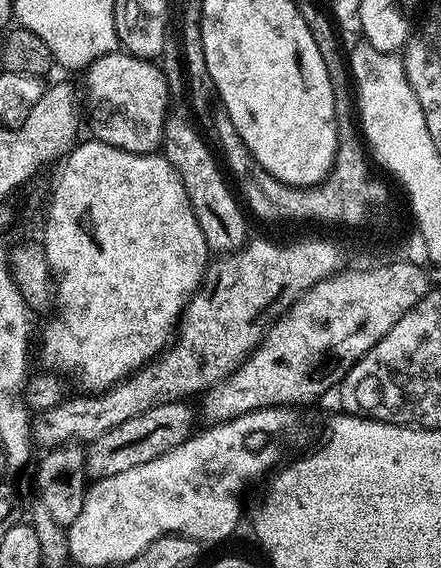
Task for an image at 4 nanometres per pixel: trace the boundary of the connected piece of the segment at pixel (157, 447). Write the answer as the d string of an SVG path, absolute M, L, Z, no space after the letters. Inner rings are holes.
M179 400L170 404L155 404L151 410L135 418L127 418L127 422L119 422L119 426L107 430L99 438L88 441L85 448L86 477L95 481L111 478L111 474L123 474L123 470L143 466L143 462L151 462L151 458L159 458L159 454L167 454L167 450L188 440L195 432L193 412L189 406Z

